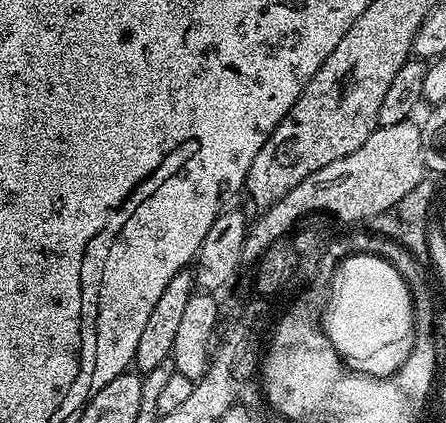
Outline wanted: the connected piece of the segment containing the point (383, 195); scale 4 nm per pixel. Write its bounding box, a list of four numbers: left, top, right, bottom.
[241,120,427,258]

